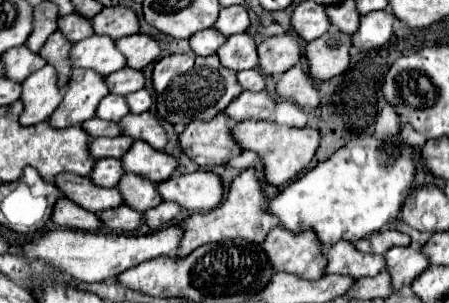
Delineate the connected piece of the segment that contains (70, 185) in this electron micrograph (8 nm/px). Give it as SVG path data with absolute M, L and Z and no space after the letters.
M58 174L54 180L56 186L66 194L66 198L74 200L82 208L102 214L104 210L122 206L122 194L118 188L102 188L96 186L90 176L78 176L78 174Z

